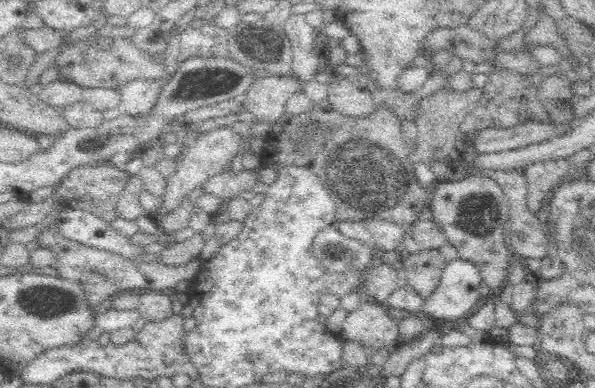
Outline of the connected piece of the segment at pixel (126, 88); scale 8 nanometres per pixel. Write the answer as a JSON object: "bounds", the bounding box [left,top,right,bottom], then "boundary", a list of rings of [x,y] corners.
{"bounds":[118,79,162,117],"boundary":[[[134,79],[130,83],[124,83],[118,91],[122,99],[118,102],[118,109],[133,117],[146,117],[150,109],[156,105],[156,95],[159,94],[162,82]]]}

